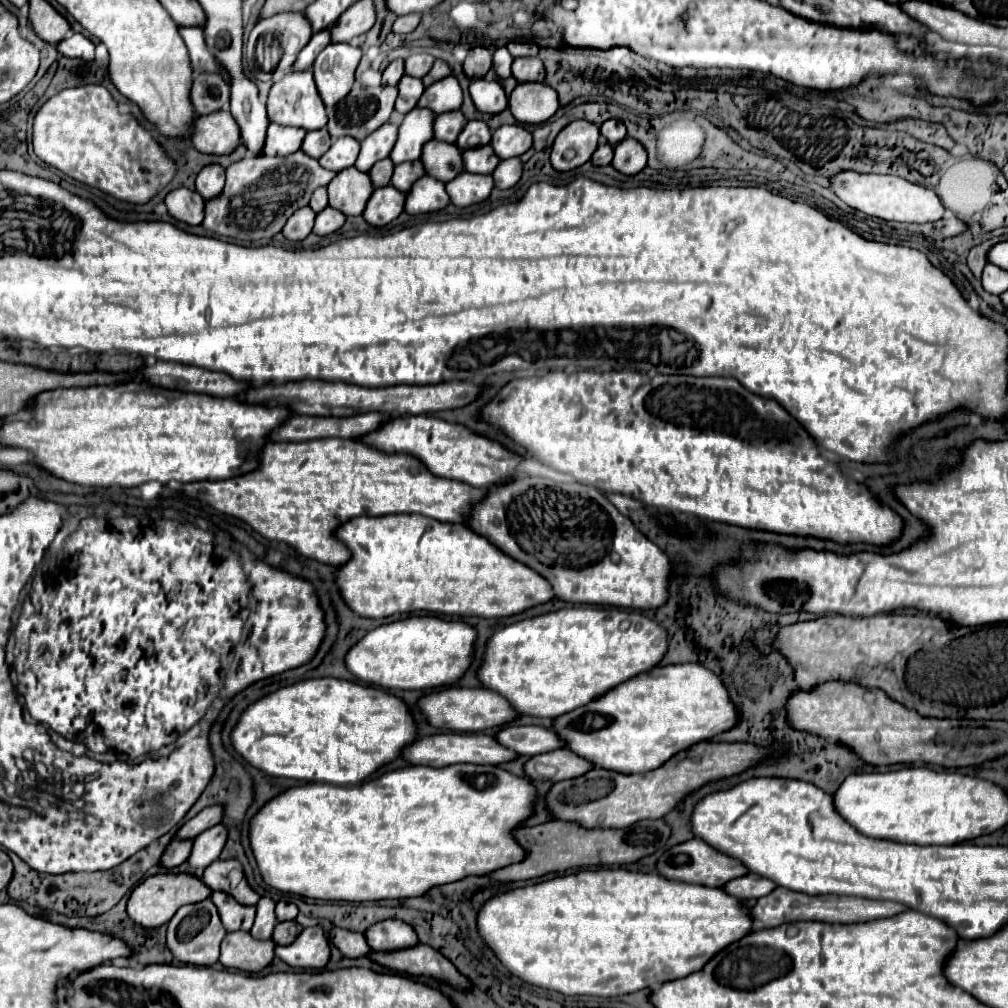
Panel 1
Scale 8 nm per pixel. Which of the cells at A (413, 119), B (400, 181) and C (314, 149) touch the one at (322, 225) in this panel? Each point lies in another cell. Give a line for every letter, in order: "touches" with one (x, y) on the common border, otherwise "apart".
A: apart
B: apart
C: apart

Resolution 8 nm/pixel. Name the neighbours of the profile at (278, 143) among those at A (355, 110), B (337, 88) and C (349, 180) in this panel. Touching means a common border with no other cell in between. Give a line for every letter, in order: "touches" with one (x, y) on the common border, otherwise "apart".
A: apart
B: apart
C: apart

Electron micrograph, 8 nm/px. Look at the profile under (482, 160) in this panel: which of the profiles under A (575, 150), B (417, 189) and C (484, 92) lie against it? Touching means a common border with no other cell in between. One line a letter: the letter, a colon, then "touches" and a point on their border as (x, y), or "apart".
A: apart
B: apart
C: apart

